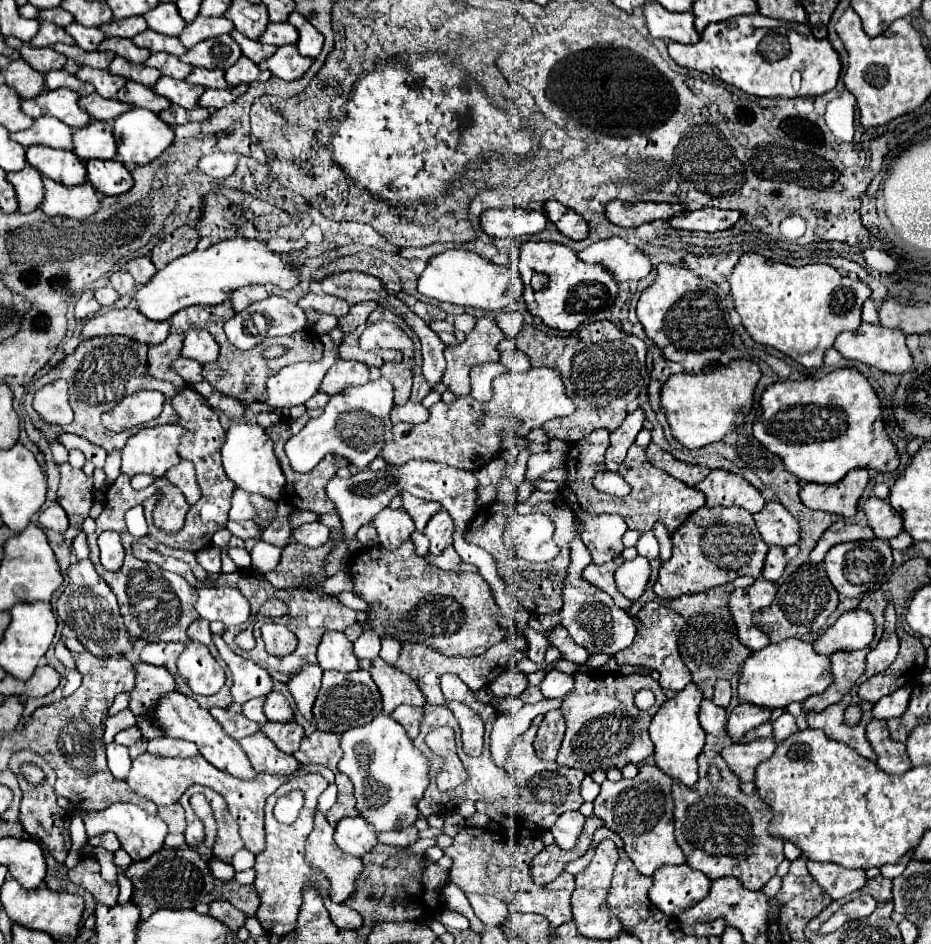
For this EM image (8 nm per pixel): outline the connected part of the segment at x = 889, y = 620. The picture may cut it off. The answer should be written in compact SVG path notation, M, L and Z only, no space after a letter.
M889 604L889 606L885 608L885 632L883 632L879 644L877 644L873 650L869 650L869 654L867 654L867 658L877 658L877 662L875 662L875 660L869 662L869 668L873 668L873 672L865 672L859 682L867 680L867 678L873 676L873 674L883 672L883 670L889 668L889 664L897 658L899 640L897 640L897 634L895 634L895 622L897 622L895 608L893 608L893 604Z

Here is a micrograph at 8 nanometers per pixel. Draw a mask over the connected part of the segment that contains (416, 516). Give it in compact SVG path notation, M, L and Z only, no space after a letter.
M403 492L401 498L403 498L403 510L413 518L415 528L417 528L419 532L423 532L425 526L427 526L427 522L431 520L431 516L435 516L435 514L441 510L441 504L439 504L439 502L421 500L421 498L415 498L415 496L409 494L409 492Z

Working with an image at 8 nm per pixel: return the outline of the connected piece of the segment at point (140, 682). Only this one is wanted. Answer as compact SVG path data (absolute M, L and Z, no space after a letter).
M141 662L135 666L135 670L137 670L137 684L131 690L133 700L129 702L129 710L135 714L143 738L153 740L163 736L163 730L161 726L157 726L157 722L153 722L149 710L153 710L153 706L159 702L159 698L163 698L163 694L177 692L177 684L165 668Z

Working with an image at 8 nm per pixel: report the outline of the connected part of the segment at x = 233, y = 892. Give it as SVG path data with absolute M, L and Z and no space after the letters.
M193 794L190 798L190 805L196 814L204 820L205 839L203 844L199 844L197 848L191 846L181 846L177 850L169 850L169 848L161 848L157 854L153 854L149 860L143 862L135 862L131 864L129 872L129 880L133 882L133 902L139 906L141 910L141 920L147 920L155 910L161 908L195 908L199 902L211 904L213 900L227 900L231 902L237 910L245 912L247 916L255 916L257 908L259 908L259 898L255 892L255 886L243 886L237 880L217 880L211 876L209 870L209 860L213 856L211 848L213 848L213 840L217 834L217 824L209 802L205 800L203 794Z

